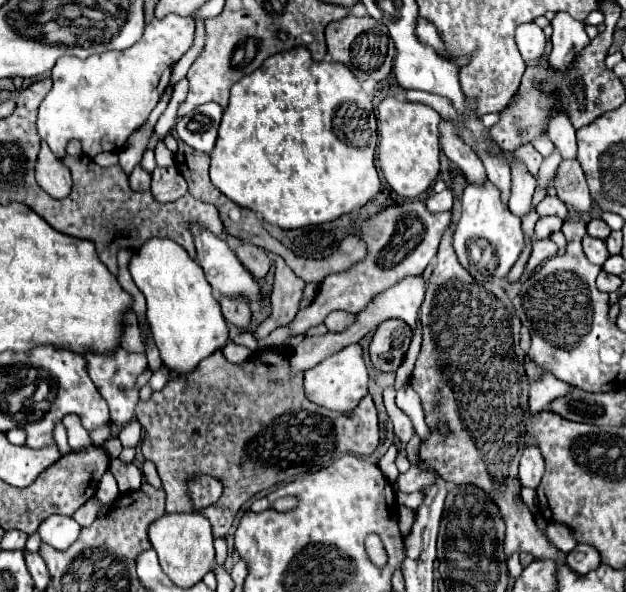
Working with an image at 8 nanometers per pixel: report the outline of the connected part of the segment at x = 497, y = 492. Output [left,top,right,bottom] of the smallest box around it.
[412,226,566,560]

